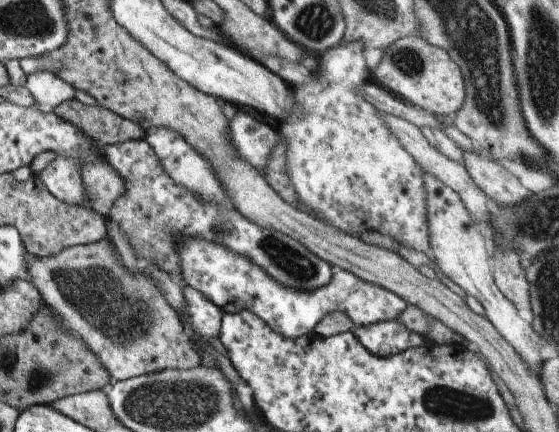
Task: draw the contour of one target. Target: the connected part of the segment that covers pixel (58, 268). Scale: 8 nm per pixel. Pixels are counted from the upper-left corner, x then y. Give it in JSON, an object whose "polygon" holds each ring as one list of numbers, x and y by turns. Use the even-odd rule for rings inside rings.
{"polygon":[[109,236,94,243,66,248,52,257,28,257,27,280,40,292,43,304,67,323,68,328,99,359,108,376,117,381,161,369,190,369,199,365,202,359,202,354,185,334,184,324,165,301,161,290,140,269,143,268,138,264,135,272,127,271]]}

